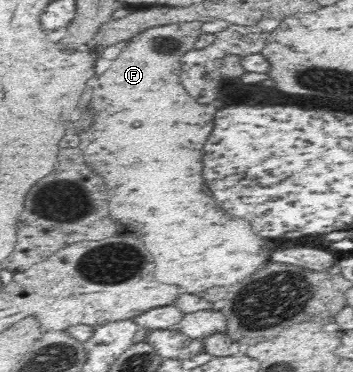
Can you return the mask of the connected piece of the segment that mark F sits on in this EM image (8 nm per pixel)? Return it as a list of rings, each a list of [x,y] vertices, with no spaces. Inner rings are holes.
[[[125,46],[92,86],[90,106],[94,110],[94,126],[80,134],[80,150],[86,164],[108,184],[110,202],[104,208],[108,206],[110,218],[126,232],[142,238],[142,244],[152,254],[156,262],[155,278],[164,284],[174,284],[182,292],[201,295],[210,286],[230,286],[252,276],[260,264],[268,262],[272,248],[266,246],[268,240],[252,232],[246,220],[218,210],[212,196],[202,192],[202,150],[196,148],[202,148],[210,136],[214,114],[222,108],[222,100],[208,106],[198,104],[178,80],[180,66],[178,52],[164,54],[150,46]]]

